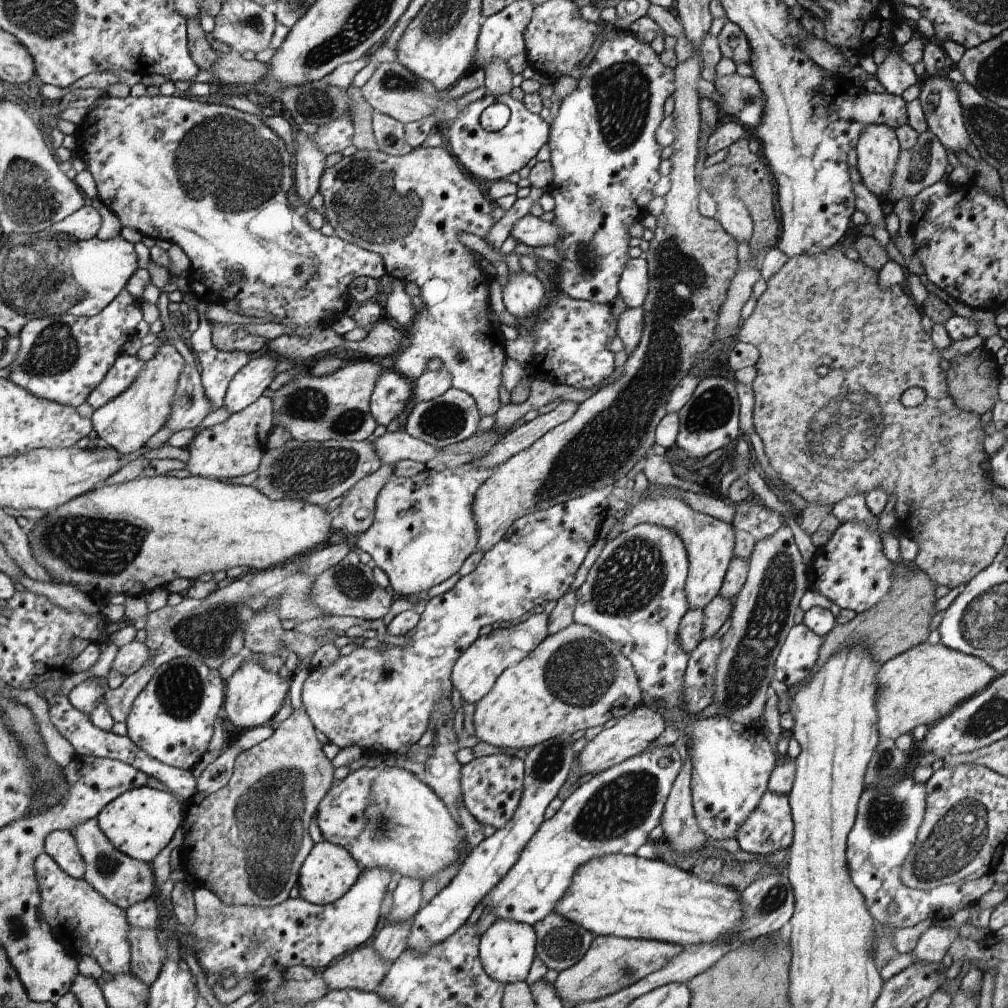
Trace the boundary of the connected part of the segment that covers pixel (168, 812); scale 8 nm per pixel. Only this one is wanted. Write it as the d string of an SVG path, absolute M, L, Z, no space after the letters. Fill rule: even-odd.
M139 787L112 800L96 817L100 830L123 854L132 859L153 862L166 848L182 822L182 806L170 792Z

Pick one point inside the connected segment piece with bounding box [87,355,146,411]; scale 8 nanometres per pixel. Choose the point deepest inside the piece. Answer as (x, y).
(125, 372)

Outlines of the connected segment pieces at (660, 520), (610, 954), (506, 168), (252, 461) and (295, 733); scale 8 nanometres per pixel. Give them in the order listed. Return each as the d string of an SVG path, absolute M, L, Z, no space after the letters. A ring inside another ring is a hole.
M648 492L632 509L621 523L612 527L619 527L622 532L628 532L640 524L652 523L668 527L675 532L686 544L687 555L690 556L690 573L686 583L686 596L691 609L704 609L719 596L723 583L726 581L727 570L734 560L735 530L732 522L728 523L713 516L694 512L682 498L657 492Z
M600 935L591 943L587 954L558 976L553 986L562 1002L579 1005L593 1002L632 986L639 980L663 969L684 950L674 943Z
M510 93L504 95L485 94L483 98L469 103L459 111L458 117L443 132L445 142L452 154L459 159L468 173L476 175L482 183L488 185L492 181L514 178L534 156L540 148L548 143L550 124L542 120L538 114L532 114L523 102L514 100ZM504 103L511 111L508 124L497 132L486 132L480 127L480 116L490 104Z
M263 396L246 409L234 413L225 422L202 429L185 448L188 462L185 469L201 478L235 478L258 471L266 452L267 439L273 429L272 400Z
M303 706L299 710L294 709L294 713L284 720L275 730L274 734L267 740L252 746L249 750L242 751L241 754L235 759L233 776L226 786L220 788L217 792L201 796L196 793L193 798L190 798L187 803L187 812L184 816L184 825L182 828L185 832L185 841L182 845L182 870L187 877L198 884L202 884L202 888L210 890L214 895L218 895L219 899L227 905L260 905L261 907L274 907L284 903L288 899L288 894L292 890L292 886L296 886L298 882L298 870L302 867L306 856L313 850L312 840L308 834L308 826L310 820L316 812L318 804L331 791L334 783L334 768L330 764L330 760L324 756L322 752L322 744L316 738L314 732L314 724L311 722L310 716L307 714Z

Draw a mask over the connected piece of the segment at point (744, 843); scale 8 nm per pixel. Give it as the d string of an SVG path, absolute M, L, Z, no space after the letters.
M768 791L755 813L744 822L736 840L743 851L772 855L789 849L794 833L790 796Z

